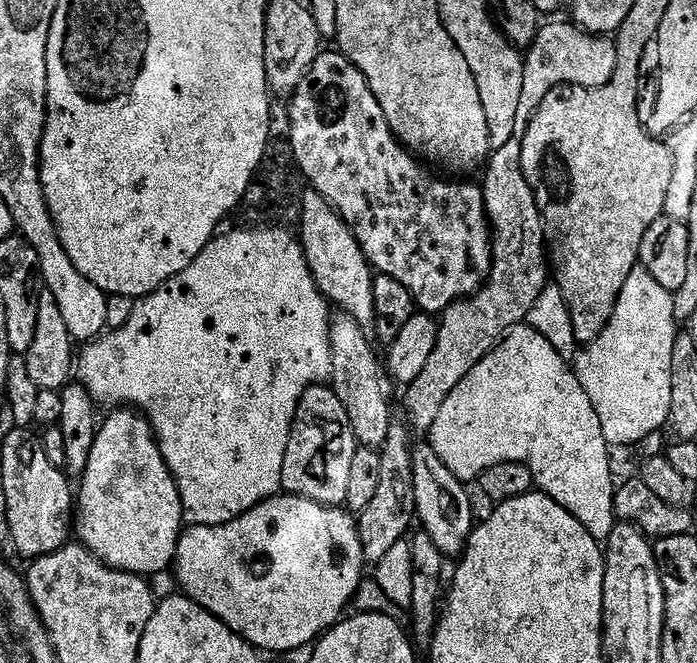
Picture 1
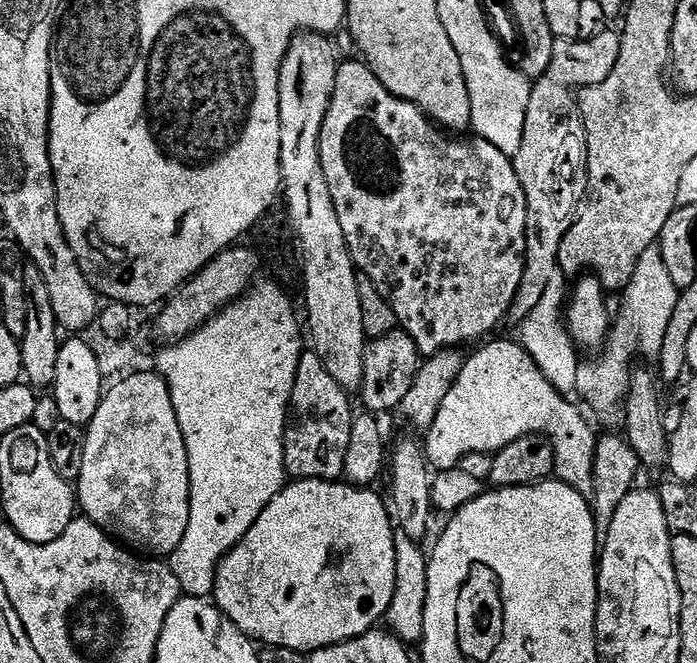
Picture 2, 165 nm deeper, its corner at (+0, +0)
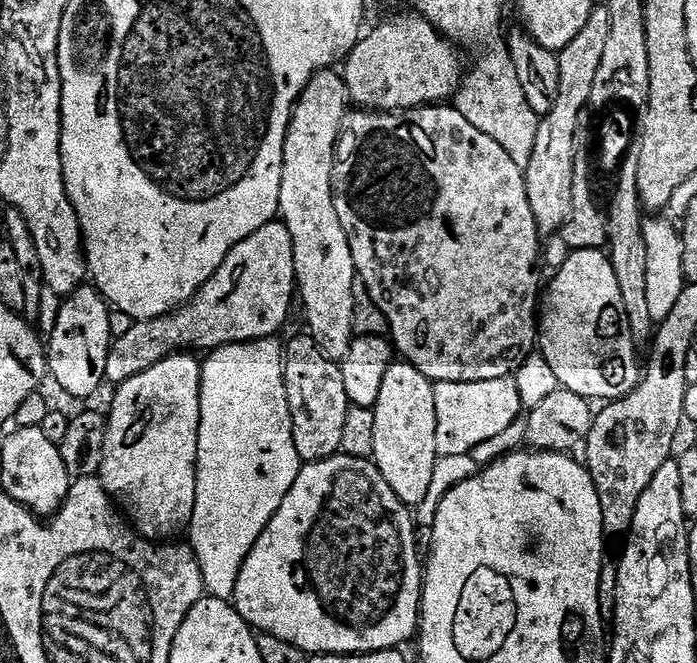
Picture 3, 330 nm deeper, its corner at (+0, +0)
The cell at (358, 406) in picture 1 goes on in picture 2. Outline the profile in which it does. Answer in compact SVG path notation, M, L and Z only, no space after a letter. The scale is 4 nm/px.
M301 32L293 38L290 46L286 50L286 58L280 67L280 81L278 82L278 102L280 103L280 121L282 122L282 150L280 151L280 179L282 181L282 200L288 203L288 220L292 223L292 228L296 231L295 239L298 241L298 256L304 259L304 300L308 303L308 320L312 323L312 328L316 331L317 344L314 351L320 357L322 366L330 370L334 382L342 386L349 394L359 393L362 386L362 376L364 374L364 345L366 337L362 326L362 306L360 305L360 295L358 294L358 282L356 277L358 269L352 263L352 255L346 246L346 234L342 234L342 225L338 222L338 214L334 210L334 202L330 198L330 186L326 186L326 174L322 174L322 158L320 157L320 135L322 134L322 122L326 118L326 110L330 106L330 98L334 94L334 82L336 72L341 66L342 60L336 51L335 43L327 35L319 32Z

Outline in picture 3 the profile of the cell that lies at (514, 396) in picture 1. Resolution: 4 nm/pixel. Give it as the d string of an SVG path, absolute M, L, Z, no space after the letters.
M512 376L490 378L486 382L435 382L434 410L438 414L437 457L466 455L522 415L518 386Z

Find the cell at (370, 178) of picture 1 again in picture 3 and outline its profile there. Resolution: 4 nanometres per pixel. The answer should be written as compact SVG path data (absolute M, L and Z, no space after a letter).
M438 103L422 108L409 108L398 113L377 112L375 110L349 111L348 115L344 117L340 127L340 137L336 143L334 170L332 171L332 197L334 198L334 210L338 210L338 222L342 222L342 230L346 230L346 238L350 242L350 254L354 258L357 277L364 283L366 290L370 290L370 298L374 298L378 310L382 310L382 314L386 314L390 339L395 351L399 355L401 352L404 355L401 357L407 363L414 365L427 380L433 382L486 382L490 378L506 378L516 373L522 366L522 362L526 362L526 358L533 355L538 344L538 301L542 296L542 280L540 284L542 237L536 225L534 210L530 210L530 198L526 194L524 169L517 166L514 158L510 158L510 154L506 154L506 150L502 150L502 146L498 146L498 142L494 142L494 138L490 138L487 134L482 134L482 130L470 126L470 122L466 122L466 118L462 118L462 114L455 106L445 106L443 103Z

